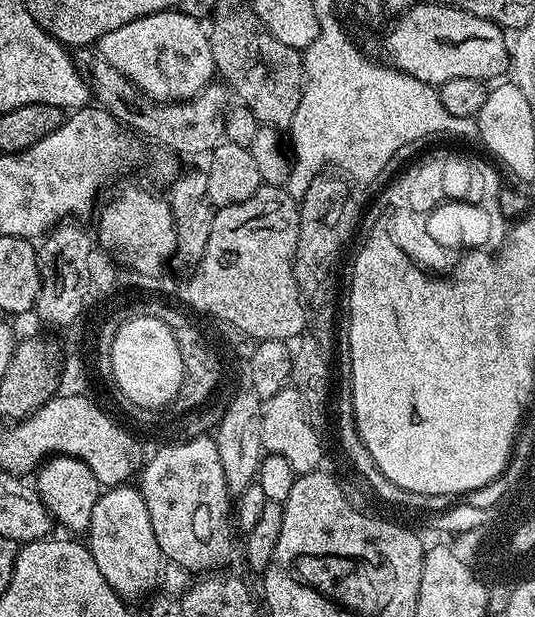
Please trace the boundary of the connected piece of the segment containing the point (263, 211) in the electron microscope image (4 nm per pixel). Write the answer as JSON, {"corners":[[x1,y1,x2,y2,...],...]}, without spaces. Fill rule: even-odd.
{"corners":[[262,184,244,202,229,204,217,209,212,218,208,244,204,247,206,261,200,267,204,298,218,315,234,321,242,336,251,336,251,341,281,340,293,341,307,331,306,310,303,292,298,289,294,277,294,255,297,246,297,230,300,228,299,204,286,188]]}

